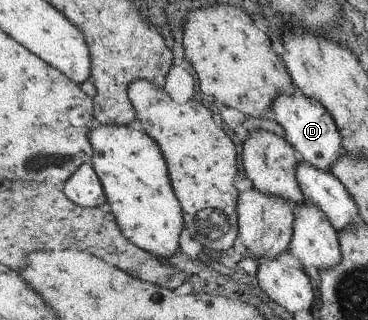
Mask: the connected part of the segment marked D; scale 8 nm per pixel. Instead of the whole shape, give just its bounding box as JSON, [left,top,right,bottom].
[271,88,342,172]

